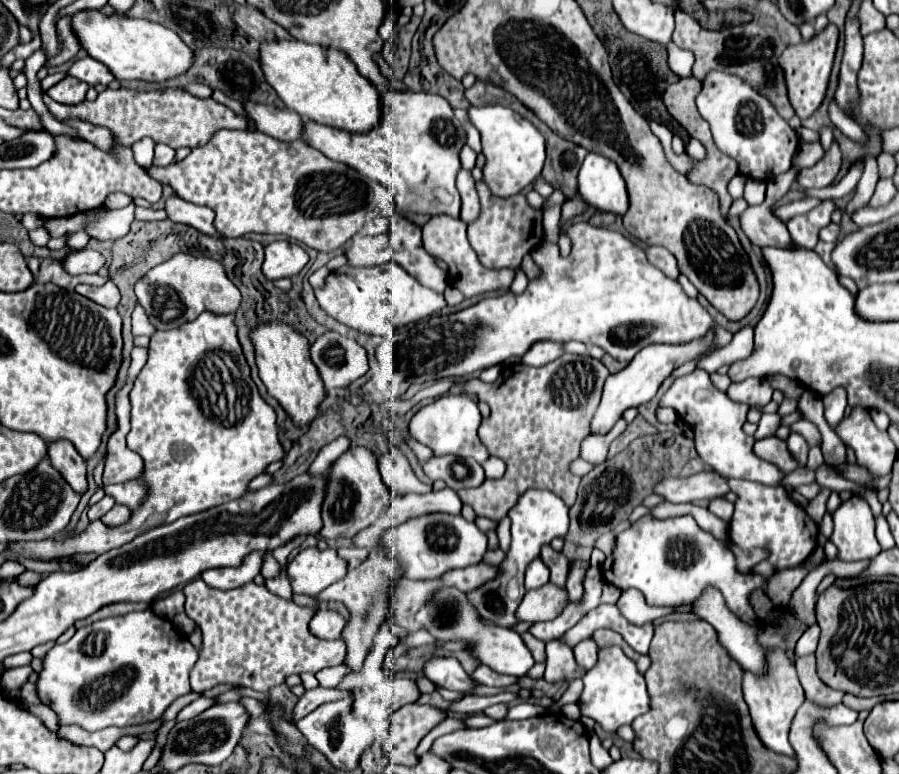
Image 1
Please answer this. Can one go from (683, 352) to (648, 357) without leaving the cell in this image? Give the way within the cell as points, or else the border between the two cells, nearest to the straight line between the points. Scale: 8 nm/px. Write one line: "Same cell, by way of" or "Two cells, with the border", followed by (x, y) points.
Same cell, by way of (666, 352)

